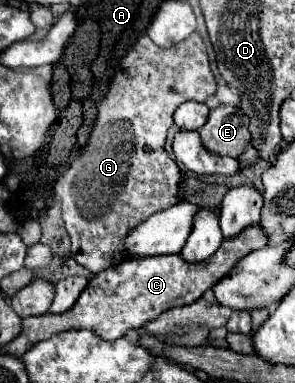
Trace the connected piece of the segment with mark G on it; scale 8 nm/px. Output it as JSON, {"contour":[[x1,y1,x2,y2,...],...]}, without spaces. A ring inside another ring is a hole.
{"contour":[[194,31,188,39,184,39,184,43,178,43,176,47,168,47,168,49,156,47,148,35,142,35,142,37,138,39,138,43,128,51,128,55,126,55,126,57,122,59,122,63,120,63,120,73,116,75,116,81,110,85,108,95,104,97,104,101,102,101,100,107,98,107,96,125,94,125,94,129,92,129,92,133,90,133,90,139,88,139,86,149,82,151,80,157,74,159,74,163,60,175,60,179,58,179,56,185,54,185,54,193,60,193,60,195,62,195,62,219,64,219,64,223,66,223,66,231,68,231,68,235,70,235,70,239,72,239,70,257,72,257,76,263,84,265,84,267,86,267,88,271,92,271,92,273,100,273,100,271,104,271,104,269,116,265,116,257,124,257,122,241,124,241,124,237,128,235,128,231,130,231,132,227,136,227,136,223,142,223,144,219,148,219,152,213,156,213,156,211,160,211,160,209,166,209,166,207,170,207,172,203,180,201,180,199,178,199,178,187,180,187,180,183,182,183,182,175,180,175,178,165,170,159,170,155,168,155,166,149,164,149,166,133,168,133,168,129,172,127,172,113,174,113,174,109,176,109,180,103,184,103,184,101,188,101,188,99,194,99,194,101,204,103,204,101,206,101,210,95,214,95,214,93,216,93,216,79,214,79,214,75,212,75,212,69,210,69,210,63,208,63,208,55,206,55,206,47,204,47,204,41,202,41,202,37,200,37,198,31]]}

